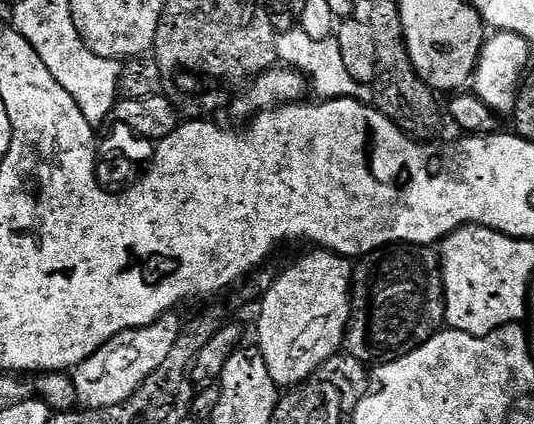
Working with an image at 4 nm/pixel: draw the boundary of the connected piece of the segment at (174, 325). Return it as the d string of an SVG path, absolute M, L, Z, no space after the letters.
M169 312L161 316L158 321L137 330L127 330L114 336L94 356L78 364L70 374L76 400L81 407L110 408L110 404L123 404L134 396L134 392L158 368L162 368L162 360L170 356L170 348L174 348L174 340L178 340L182 329L179 313Z

